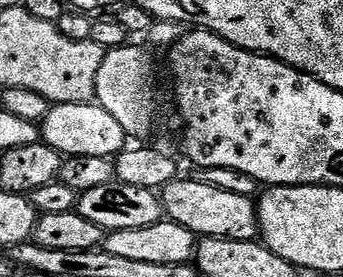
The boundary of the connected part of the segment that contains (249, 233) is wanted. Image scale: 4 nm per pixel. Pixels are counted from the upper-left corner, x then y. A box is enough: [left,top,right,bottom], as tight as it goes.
[159,179,260,241]

